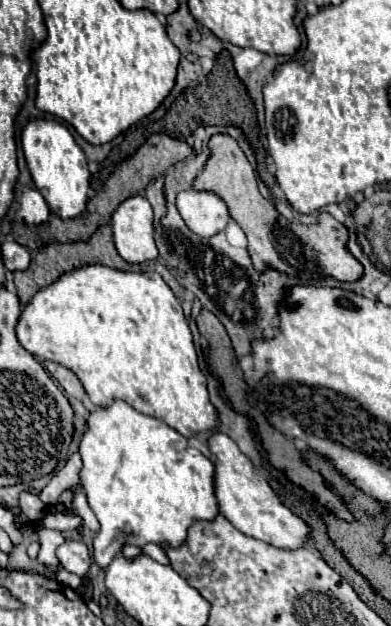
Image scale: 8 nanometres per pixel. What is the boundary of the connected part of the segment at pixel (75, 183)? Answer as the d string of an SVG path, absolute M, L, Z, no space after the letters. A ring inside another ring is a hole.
M35 119L21 129L21 145L31 171L35 187L41 191L49 209L61 219L77 217L85 211L87 189L89 189L89 169L81 147L75 143L71 131L53 119Z

